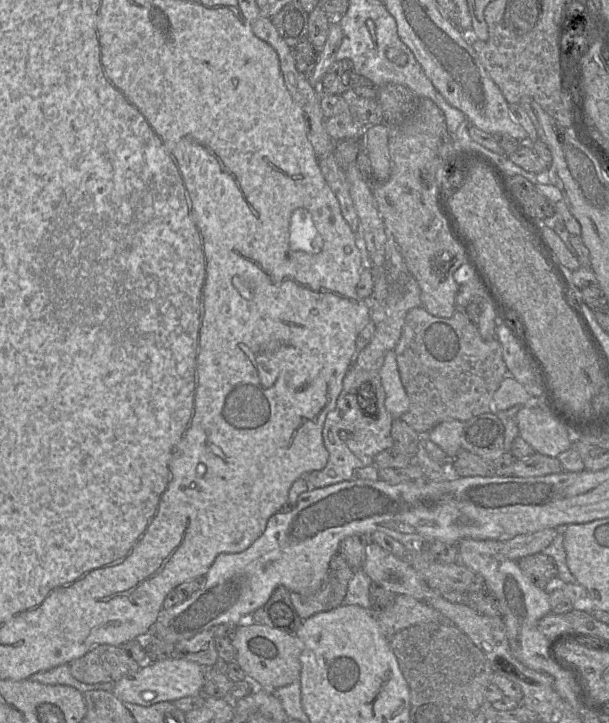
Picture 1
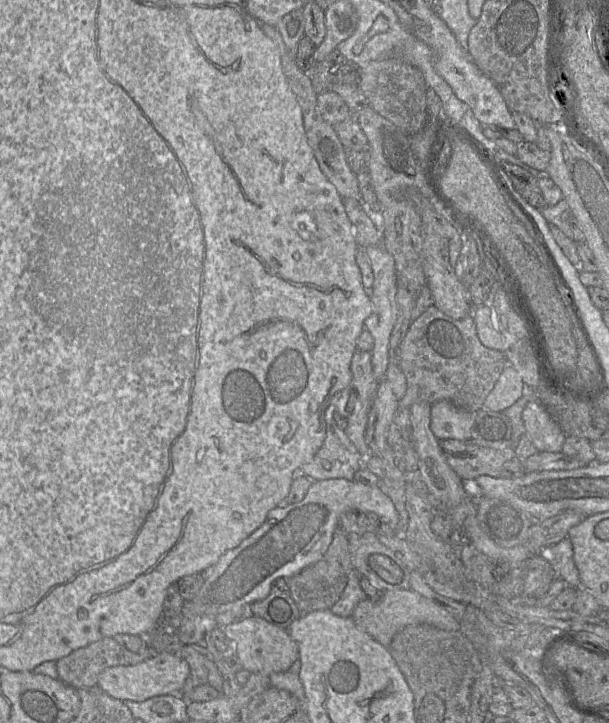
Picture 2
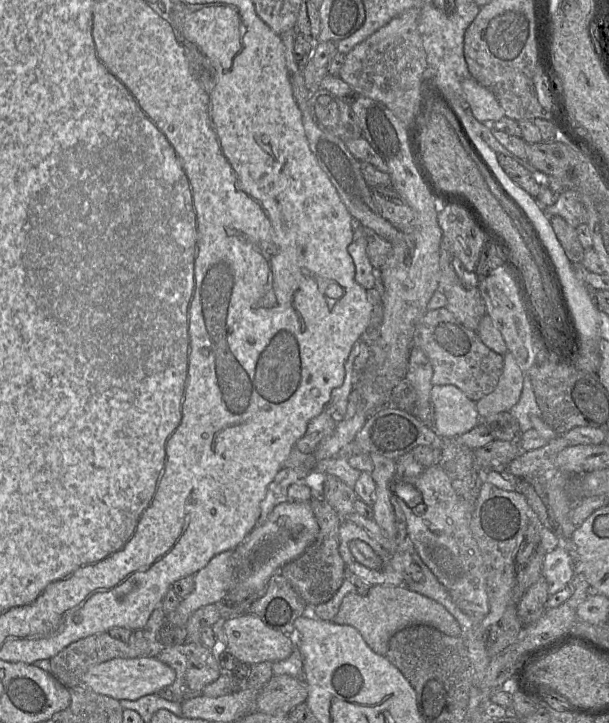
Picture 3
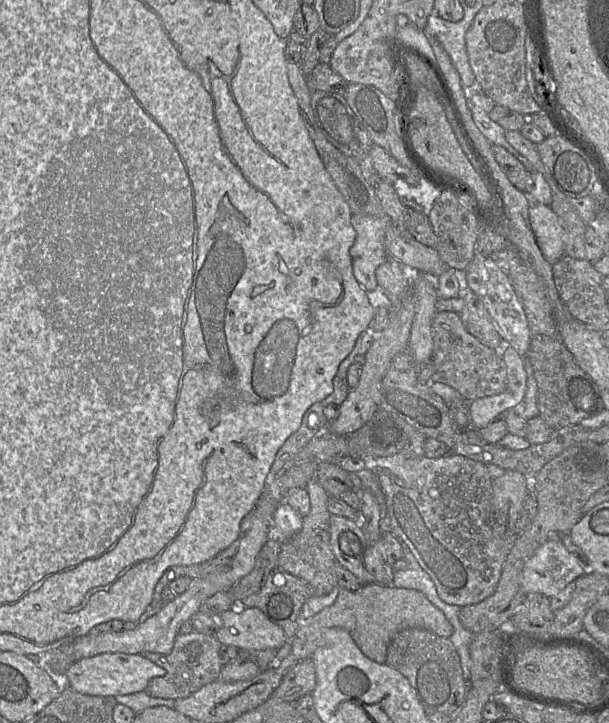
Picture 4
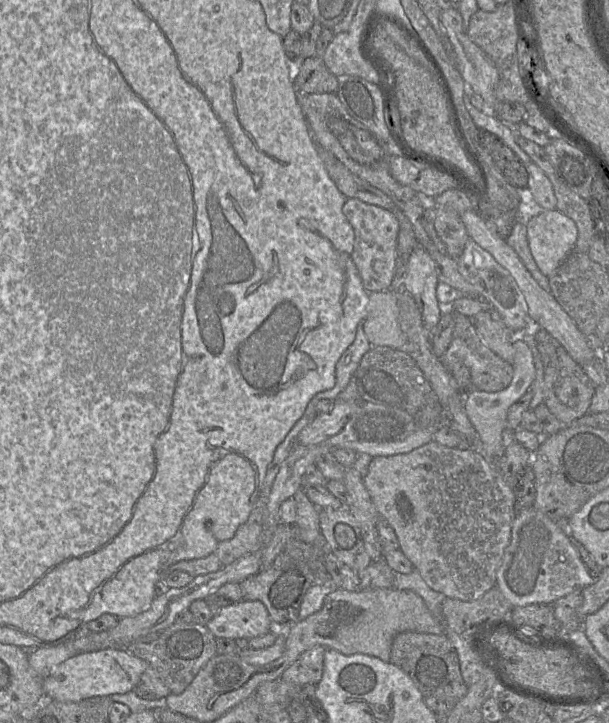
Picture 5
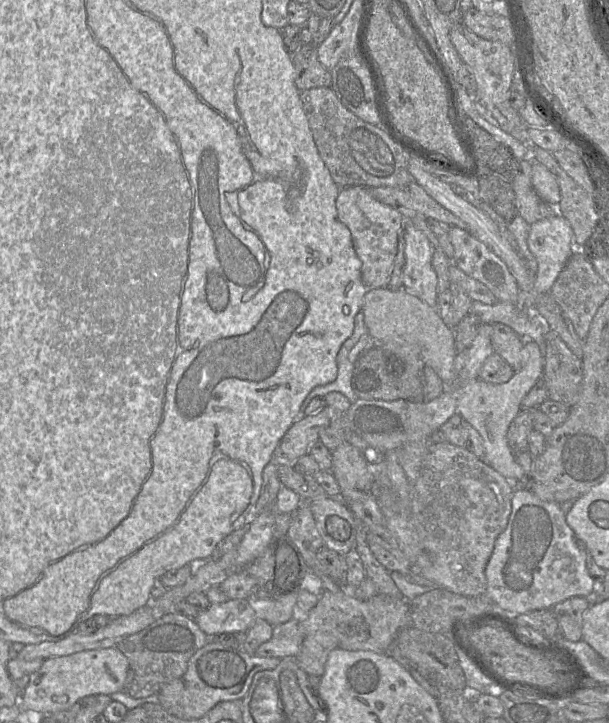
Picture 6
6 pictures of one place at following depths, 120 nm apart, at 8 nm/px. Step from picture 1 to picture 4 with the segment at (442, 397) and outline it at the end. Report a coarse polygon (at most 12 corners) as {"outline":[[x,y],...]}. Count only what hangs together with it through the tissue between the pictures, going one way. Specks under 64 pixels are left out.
{"outline":[[460,314],[432,321],[435,372],[468,401],[503,393],[502,351]]}

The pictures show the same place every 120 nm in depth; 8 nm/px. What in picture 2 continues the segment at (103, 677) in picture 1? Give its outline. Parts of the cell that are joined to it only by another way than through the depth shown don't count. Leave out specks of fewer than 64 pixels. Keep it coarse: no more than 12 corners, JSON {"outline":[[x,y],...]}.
{"outline":[[109,637],[56,661],[62,682],[97,686],[106,668],[137,665],[147,643],[131,652]]}

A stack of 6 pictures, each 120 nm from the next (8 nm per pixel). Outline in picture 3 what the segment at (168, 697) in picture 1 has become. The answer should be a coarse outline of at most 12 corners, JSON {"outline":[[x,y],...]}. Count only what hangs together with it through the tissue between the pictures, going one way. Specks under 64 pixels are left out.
{"outline":[[154,656],[113,658],[82,685],[118,701],[157,694],[175,670]]}

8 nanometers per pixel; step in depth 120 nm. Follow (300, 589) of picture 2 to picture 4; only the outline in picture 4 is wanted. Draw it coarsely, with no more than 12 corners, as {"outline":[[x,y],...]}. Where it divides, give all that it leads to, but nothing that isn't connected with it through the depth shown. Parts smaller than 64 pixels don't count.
{"outline":[[305,489],[310,512],[282,543],[278,567],[308,582],[312,596],[338,586],[330,544],[330,495]]}

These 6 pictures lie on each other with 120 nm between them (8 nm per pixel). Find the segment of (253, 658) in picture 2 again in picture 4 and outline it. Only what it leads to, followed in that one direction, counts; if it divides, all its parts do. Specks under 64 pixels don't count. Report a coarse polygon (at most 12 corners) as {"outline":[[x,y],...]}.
{"outline":[[256,607],[220,614],[215,638],[237,649],[282,648],[283,629]]}

